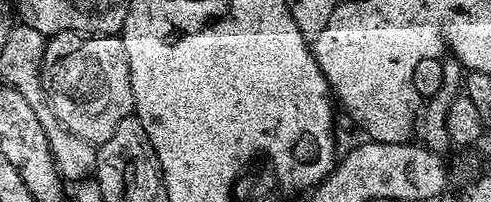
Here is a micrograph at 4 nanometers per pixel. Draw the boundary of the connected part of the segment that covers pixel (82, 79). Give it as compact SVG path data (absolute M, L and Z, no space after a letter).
M69 30L53 35L47 41L42 57L42 89L46 92L47 102L54 109L57 125L91 144L107 142L112 132L120 128L120 120L129 118L134 113L128 52L124 52L121 37L112 34L77 34L75 30Z

